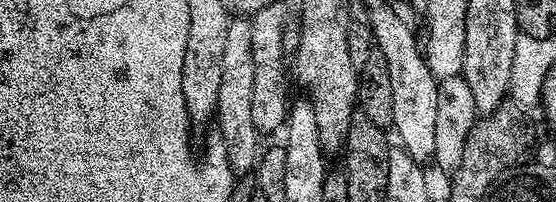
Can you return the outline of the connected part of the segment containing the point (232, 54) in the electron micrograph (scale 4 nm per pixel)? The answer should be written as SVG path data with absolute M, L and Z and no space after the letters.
M232 18L229 22L215 116L219 120L217 136L223 142L229 166L237 174L250 173L261 155L261 133L253 126L253 34L250 19Z

